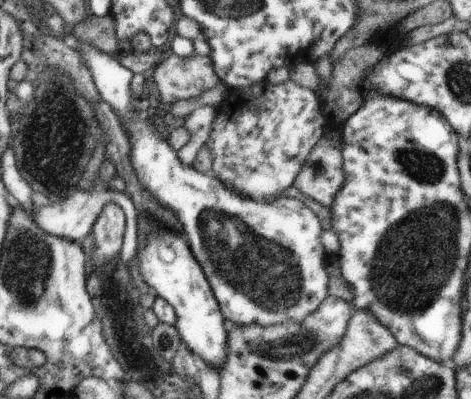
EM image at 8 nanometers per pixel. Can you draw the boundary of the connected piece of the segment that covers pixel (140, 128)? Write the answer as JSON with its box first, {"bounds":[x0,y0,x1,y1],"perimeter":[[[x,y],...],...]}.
{"bounds":[73,38,328,326],"perimeter":[[[76,38],[75,40],[75,47],[73,50],[76,50],[79,53],[80,62],[84,64],[85,68],[89,71],[94,88],[98,92],[101,102],[105,102],[110,106],[113,114],[120,120],[122,133],[124,133],[126,138],[130,140],[130,142],[128,142],[130,146],[129,162],[132,166],[134,166],[134,172],[136,172],[136,176],[138,176],[138,182],[142,184],[142,188],[152,194],[152,197],[156,200],[156,202],[160,202],[162,208],[170,208],[170,210],[172,210],[172,214],[174,214],[178,222],[180,222],[181,231],[185,236],[188,248],[190,248],[190,252],[192,252],[194,260],[196,260],[196,263],[200,266],[200,270],[202,270],[202,273],[212,290],[212,295],[218,304],[218,308],[220,308],[220,313],[224,316],[224,321],[228,322],[230,325],[236,326],[244,326],[244,324],[248,326],[248,324],[252,324],[252,322],[262,324],[262,326],[264,326],[264,324],[276,325],[282,324],[283,320],[286,323],[290,322],[291,324],[300,325],[304,318],[308,318],[308,316],[310,316],[310,312],[314,312],[316,308],[319,308],[320,302],[322,302],[322,300],[324,300],[327,296],[328,276],[325,268],[327,256],[324,248],[322,248],[322,242],[320,242],[320,232],[322,232],[322,229],[315,214],[310,211],[310,208],[306,208],[302,202],[294,198],[288,198],[288,196],[278,198],[278,200],[274,200],[274,202],[254,202],[254,200],[248,200],[248,198],[240,198],[240,196],[232,192],[231,189],[224,188],[224,186],[218,182],[217,178],[212,176],[210,173],[202,174],[202,172],[194,170],[192,166],[182,164],[182,162],[180,162],[180,158],[176,156],[176,150],[172,150],[172,148],[168,146],[167,140],[163,140],[156,132],[154,124],[152,124],[152,116],[142,110],[136,110],[132,104],[132,101],[135,99],[134,94],[131,92],[133,73],[119,64],[119,60],[116,55],[102,52],[82,40],[78,40]]]}

